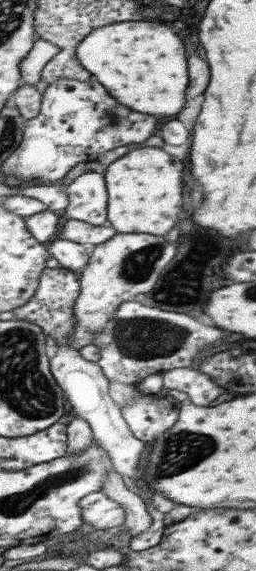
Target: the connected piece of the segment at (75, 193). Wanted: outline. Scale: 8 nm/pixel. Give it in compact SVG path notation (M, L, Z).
M87 171L76 177L67 189L70 205L65 211L71 219L97 226L108 224L109 192L104 173Z

